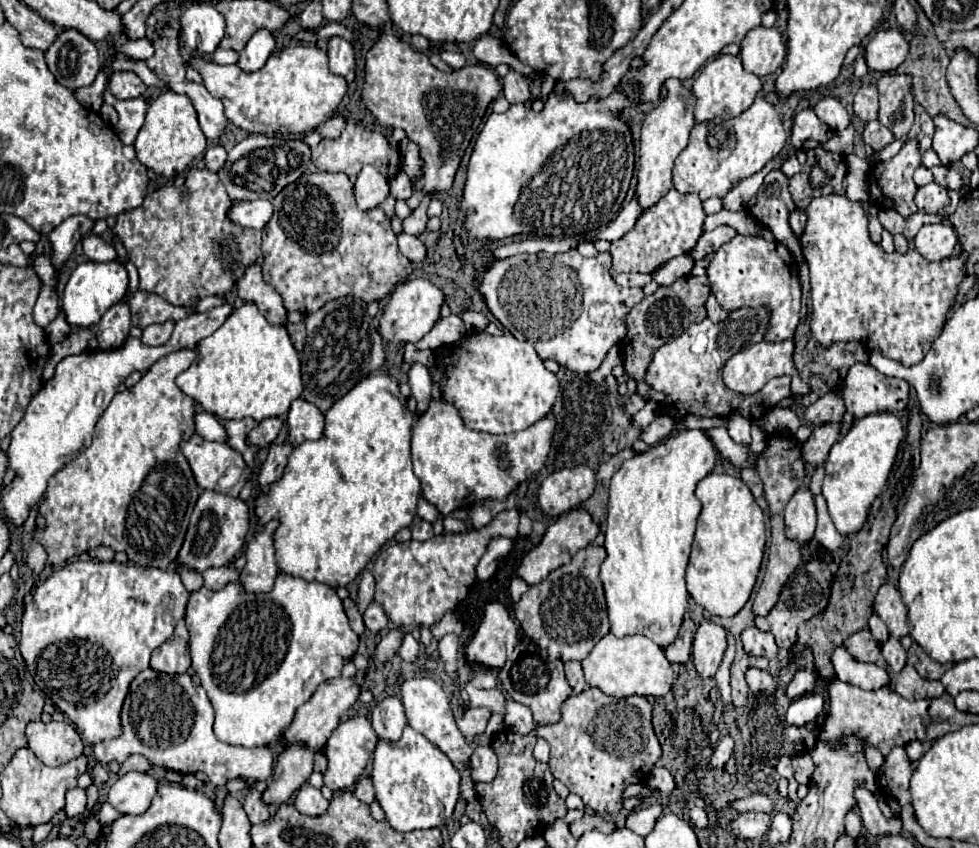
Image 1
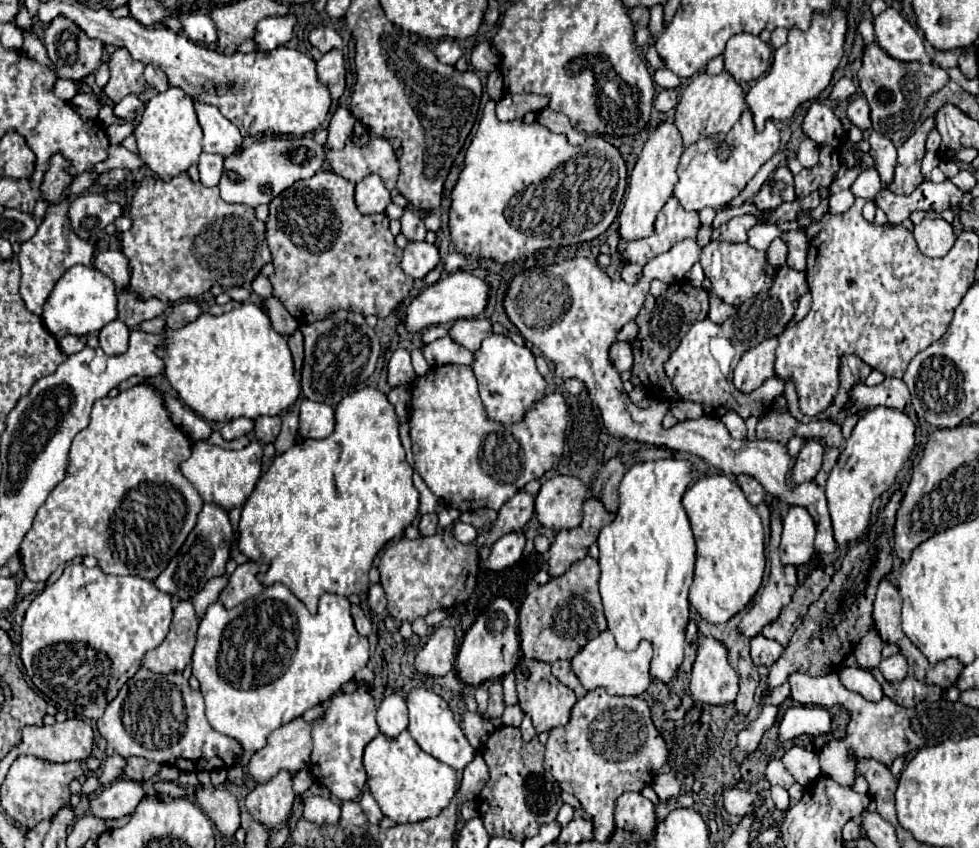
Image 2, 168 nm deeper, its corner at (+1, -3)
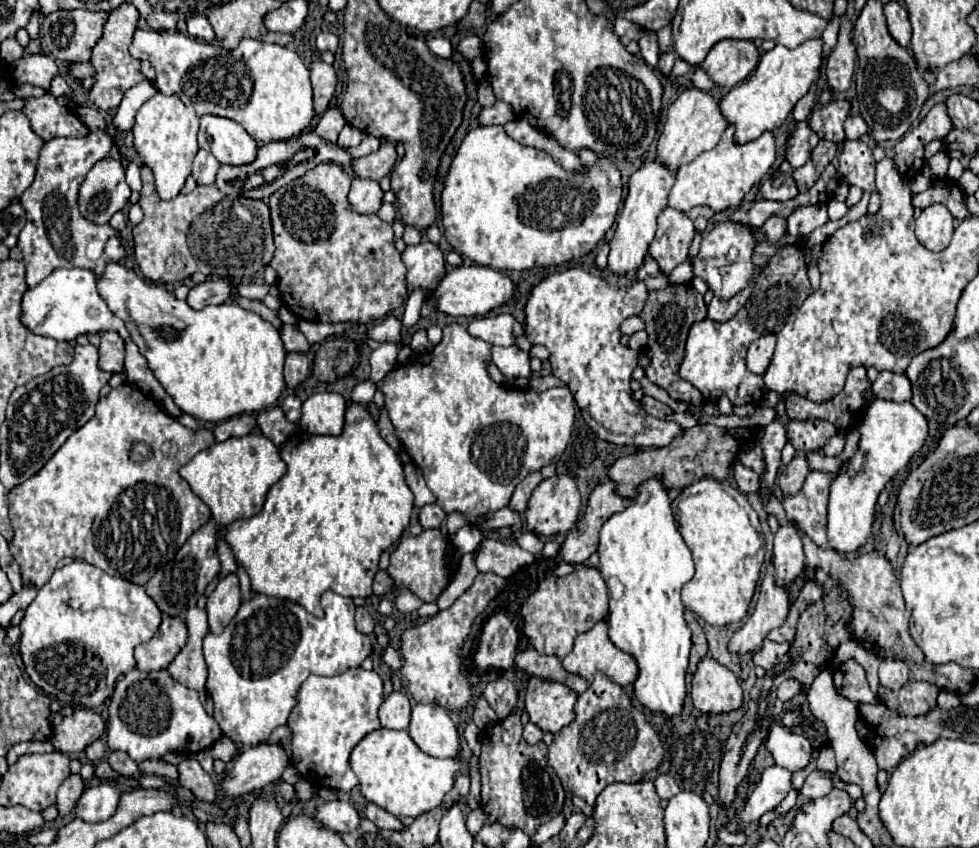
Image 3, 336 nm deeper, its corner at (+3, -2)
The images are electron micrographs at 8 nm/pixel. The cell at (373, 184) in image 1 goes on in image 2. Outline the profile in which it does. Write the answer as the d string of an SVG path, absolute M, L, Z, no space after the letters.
M370 174L356 184L356 206L362 214L384 212L390 202L390 192L382 184L380 176Z

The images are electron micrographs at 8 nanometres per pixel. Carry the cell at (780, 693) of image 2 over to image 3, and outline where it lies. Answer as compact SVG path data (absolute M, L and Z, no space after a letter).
M786 679L780 687L778 687L778 699L780 701L790 701L794 695L798 695L802 691L802 685L800 685L800 681L796 681L796 679Z

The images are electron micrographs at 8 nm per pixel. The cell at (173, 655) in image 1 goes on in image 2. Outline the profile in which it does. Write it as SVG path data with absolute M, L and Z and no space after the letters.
M180 600L174 610L166 640L144 656L144 668L158 674L170 674L182 672L186 666L190 666L198 622L200 620L196 616L192 600Z

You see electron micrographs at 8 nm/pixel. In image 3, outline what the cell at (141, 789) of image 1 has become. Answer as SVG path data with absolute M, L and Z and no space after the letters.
M100 783L96 787L88 787L78 799L78 807L74 809L76 817L86 823L98 823L110 819L118 807L120 793L110 783Z

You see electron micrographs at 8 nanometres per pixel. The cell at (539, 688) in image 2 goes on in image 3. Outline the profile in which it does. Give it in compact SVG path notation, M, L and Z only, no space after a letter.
M530 677L526 691L526 711L530 715L530 721L542 731L558 733L562 727L574 721L576 699L578 695L562 683Z

